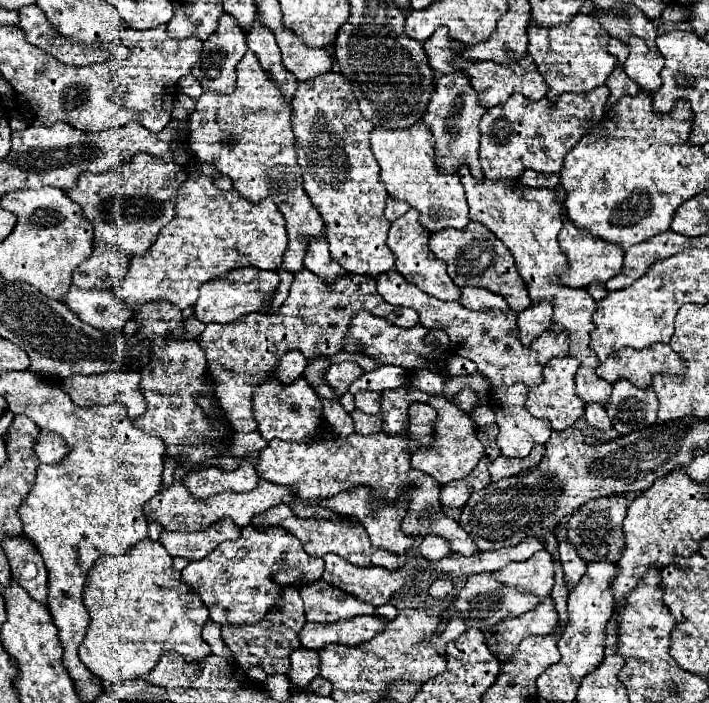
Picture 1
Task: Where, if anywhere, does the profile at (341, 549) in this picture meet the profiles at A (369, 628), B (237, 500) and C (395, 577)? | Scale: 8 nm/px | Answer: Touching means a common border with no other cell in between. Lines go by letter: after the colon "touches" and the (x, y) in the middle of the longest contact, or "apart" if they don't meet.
A: apart
B: touches (269, 509)
C: touches (358, 565)

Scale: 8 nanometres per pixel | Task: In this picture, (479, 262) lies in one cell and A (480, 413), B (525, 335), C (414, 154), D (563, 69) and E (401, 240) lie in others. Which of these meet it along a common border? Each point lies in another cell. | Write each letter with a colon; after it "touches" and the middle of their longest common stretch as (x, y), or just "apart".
A: apart
B: touches (525, 308)
C: touches (451, 227)
D: apart
E: touches (441, 261)

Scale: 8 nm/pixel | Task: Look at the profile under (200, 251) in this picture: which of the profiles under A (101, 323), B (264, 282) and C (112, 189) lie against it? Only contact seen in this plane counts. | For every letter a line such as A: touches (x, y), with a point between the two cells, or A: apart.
A: touches (122, 301)
B: touches (229, 272)
C: touches (169, 220)

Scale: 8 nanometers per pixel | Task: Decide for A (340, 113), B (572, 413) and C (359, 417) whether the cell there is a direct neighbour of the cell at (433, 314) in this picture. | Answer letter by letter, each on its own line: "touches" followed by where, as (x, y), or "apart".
A: touches (383, 272)
B: touches (543, 368)
C: apart

